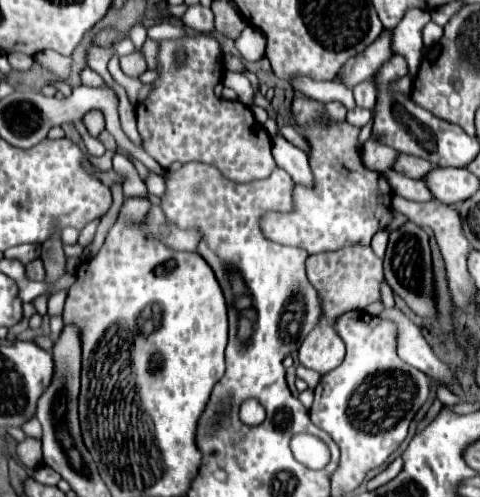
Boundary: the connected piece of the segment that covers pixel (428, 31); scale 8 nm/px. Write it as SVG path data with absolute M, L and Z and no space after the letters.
M435 22L425 24L425 30L423 30L423 44L425 44L425 46L435 44L435 42L437 42L437 38L441 38L441 34L443 34L443 28L441 28L441 26L437 26Z

